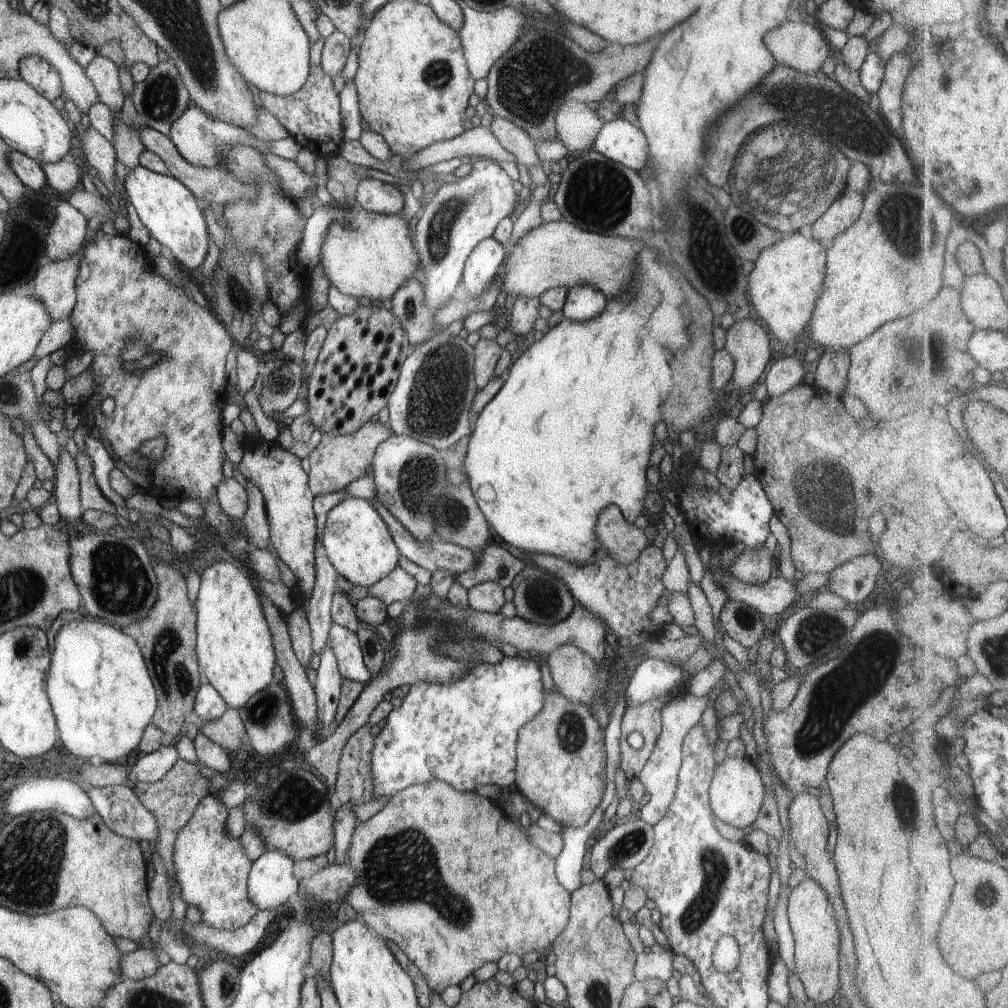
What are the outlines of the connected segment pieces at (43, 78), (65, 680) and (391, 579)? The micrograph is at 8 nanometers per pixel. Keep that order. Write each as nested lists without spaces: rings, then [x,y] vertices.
[[[24,55],[18,64],[20,79],[29,84],[47,101],[59,103],[62,98],[62,85],[59,74],[51,64],[45,63],[39,56]]]
[[[87,618],[65,622],[58,629],[50,653],[45,688],[63,747],[77,758],[98,756],[103,763],[115,763],[135,750],[157,709],[154,685],[135,640],[117,627]]]
[[[397,566],[387,576],[367,587],[367,594],[387,606],[392,602],[408,600],[416,586],[414,578]]]

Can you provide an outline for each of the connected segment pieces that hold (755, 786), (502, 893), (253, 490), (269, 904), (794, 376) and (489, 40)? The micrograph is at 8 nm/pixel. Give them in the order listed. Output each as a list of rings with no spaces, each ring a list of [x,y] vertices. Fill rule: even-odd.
[[[726,756],[721,764],[715,765],[708,789],[709,808],[715,818],[728,825],[743,829],[753,823],[763,803],[763,784],[759,771],[744,756]]]
[[[439,780],[413,784],[411,787],[397,792],[387,801],[387,804],[377,814],[371,816],[366,822],[356,824],[346,853],[346,862],[348,867],[355,872],[356,884],[348,889],[343,900],[358,914],[359,920],[367,928],[381,940],[395,944],[403,955],[407,956],[412,964],[415,964],[432,993],[440,994],[449,986],[459,985],[474,970],[479,970],[486,963],[499,961],[506,953],[523,957],[530,951],[543,951],[565,929],[569,917],[570,893],[564,890],[557,881],[554,859],[526,840],[515,824],[509,822],[509,818],[499,807],[498,802],[482,798],[474,791],[459,791],[451,784]],[[473,862],[477,862],[477,868],[479,868],[475,874],[469,870]]]
[[[247,482],[244,490],[246,491],[247,509],[241,521],[247,533],[249,548],[269,549],[270,533],[264,499],[261,492],[251,482]]]
[[[266,850],[250,867],[246,881],[249,901],[258,909],[275,909],[298,892],[297,878],[292,874],[297,864],[283,852]]]
[[[795,352],[791,358],[781,358],[771,364],[764,381],[767,387],[767,398],[778,396],[802,382],[805,367],[797,354]]]
[[[461,4],[460,8],[463,23],[457,32],[468,72],[475,82],[486,77],[495,60],[511,48],[525,28],[531,28],[531,26],[526,24],[527,18],[522,12],[512,5],[494,12],[475,11],[465,4]]]

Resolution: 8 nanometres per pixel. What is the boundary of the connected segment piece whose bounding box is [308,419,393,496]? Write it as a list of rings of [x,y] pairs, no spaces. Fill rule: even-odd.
[[[375,419],[369,420],[349,435],[335,437],[321,435],[321,441],[308,456],[310,463],[308,486],[312,495],[343,491],[352,481],[363,477],[365,470],[372,467],[376,447],[391,434],[393,433],[387,428],[387,424],[381,425]]]

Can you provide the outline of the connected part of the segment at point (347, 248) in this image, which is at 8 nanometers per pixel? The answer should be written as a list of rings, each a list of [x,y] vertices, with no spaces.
[[[353,209],[348,212],[346,210],[345,213],[339,213],[338,218],[330,223],[323,244],[320,245],[318,263],[322,265],[330,286],[334,285],[342,294],[357,300],[367,298],[373,303],[379,303],[385,298],[391,299],[391,296],[406,281],[419,278],[421,274],[418,255],[414,250],[407,220],[402,215],[371,213],[362,209]]]

